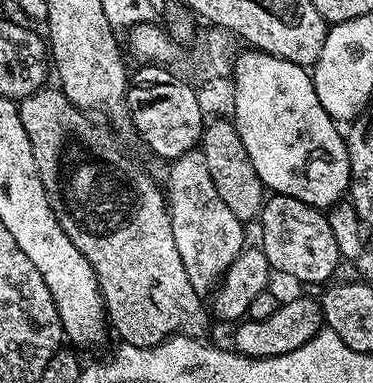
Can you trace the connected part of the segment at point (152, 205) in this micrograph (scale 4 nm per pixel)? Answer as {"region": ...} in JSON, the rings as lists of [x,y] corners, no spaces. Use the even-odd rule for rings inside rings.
{"region":[[[45,87],[36,93],[31,93],[30,96],[19,102],[18,108],[22,127],[26,127],[26,135],[30,139],[30,147],[34,151],[34,163],[38,163],[38,175],[42,179],[42,187],[46,187],[46,199],[50,199],[50,207],[54,211],[62,231],[66,231],[66,235],[70,235],[70,243],[74,243],[74,247],[78,247],[78,251],[82,251],[82,255],[86,255],[90,267],[94,269],[100,294],[104,300],[106,321],[111,332],[113,329],[121,337],[124,345],[133,345],[143,349],[150,349],[153,345],[159,345],[161,341],[165,341],[167,337],[177,335],[203,338],[204,332],[208,329],[208,321],[210,322],[210,313],[205,302],[204,305],[200,302],[203,301],[201,294],[196,292],[195,287],[190,283],[190,278],[186,276],[186,267],[182,267],[182,255],[178,255],[178,247],[174,244],[174,231],[168,214],[165,190],[161,186],[160,189],[156,186],[155,179],[120,146],[119,139],[106,126],[99,125],[96,119],[89,116],[85,110],[78,108],[77,105],[72,105],[70,99],[66,99],[66,95],[61,93],[59,88]]]}

